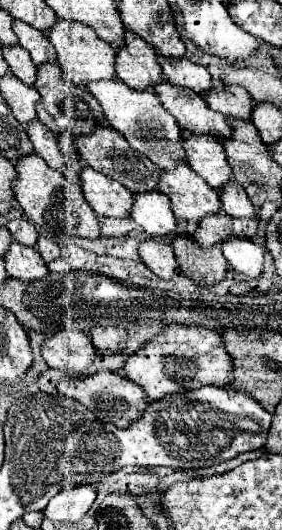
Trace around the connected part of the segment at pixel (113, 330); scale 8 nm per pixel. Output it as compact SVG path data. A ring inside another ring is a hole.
M109 325L109 327L93 327L91 331L91 339L93 345L97 347L99 353L117 353L121 351L121 347L125 345L127 339L127 331L119 325Z

